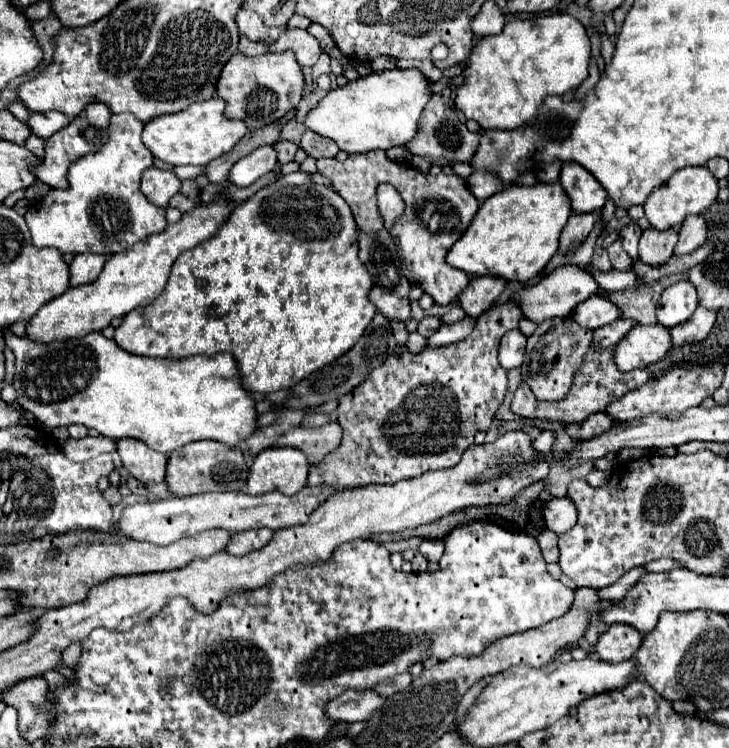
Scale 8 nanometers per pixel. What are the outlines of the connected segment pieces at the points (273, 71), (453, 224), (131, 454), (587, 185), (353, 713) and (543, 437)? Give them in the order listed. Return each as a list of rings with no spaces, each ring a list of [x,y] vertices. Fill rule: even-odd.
[[[293,51],[265,53],[259,57],[235,53],[223,67],[217,81],[217,95],[227,103],[225,117],[241,119],[249,127],[249,131],[257,131],[275,123],[301,101],[301,93],[303,73],[299,63],[295,61]]]
[[[381,149],[349,155],[345,161],[321,157],[317,159],[317,171],[333,181],[333,189],[349,203],[357,227],[365,231],[377,231],[383,227],[383,215],[377,207],[377,187],[381,183],[393,185],[405,201],[403,215],[391,227],[391,235],[397,239],[397,245],[401,249],[401,269],[405,277],[409,279],[409,283],[419,285],[423,293],[431,295],[437,305],[449,305],[457,299],[457,293],[461,293],[461,289],[465,289],[465,285],[469,283],[469,275],[465,271],[453,269],[445,261],[445,255],[449,247],[465,233],[467,225],[479,209],[479,201],[473,197],[461,177],[447,173],[419,173],[409,163],[391,161]]]
[[[119,439],[117,451],[123,459],[123,467],[141,483],[163,483],[169,455],[149,449],[137,439]]]
[[[563,163],[559,183],[575,213],[599,211],[607,201],[607,193],[601,189],[601,183],[577,163]]]
[[[349,689],[325,705],[325,715],[335,723],[365,721],[365,717],[369,717],[369,713],[381,709],[381,703],[385,703],[385,699],[377,693],[373,693],[371,689],[367,689],[367,691]]]
[[[542,431],[533,441],[533,447],[540,453],[551,453],[553,443],[555,442],[555,434],[551,431]]]

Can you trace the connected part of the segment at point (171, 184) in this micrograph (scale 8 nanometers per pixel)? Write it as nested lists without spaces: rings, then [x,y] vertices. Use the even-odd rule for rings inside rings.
[[[149,167],[143,171],[141,177],[141,191],[143,195],[159,207],[165,207],[173,195],[181,189],[181,181],[173,171],[165,171],[159,167]]]

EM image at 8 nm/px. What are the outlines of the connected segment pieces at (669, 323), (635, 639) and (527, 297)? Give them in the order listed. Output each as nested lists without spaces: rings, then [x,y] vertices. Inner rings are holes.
[[[677,281],[667,287],[657,305],[657,319],[667,329],[685,323],[697,307],[697,293],[689,281]]]
[[[617,623],[607,627],[595,645],[595,653],[599,655],[601,661],[609,661],[609,663],[619,663],[625,659],[631,659],[637,645],[641,645],[641,633],[637,633],[637,629],[633,629],[631,625],[625,623]]]
[[[561,265],[553,273],[549,273],[547,277],[543,277],[539,283],[515,291],[513,297],[511,297],[511,301],[515,301],[515,305],[521,307],[521,313],[525,313],[527,319],[531,319],[535,323],[543,323],[545,319],[553,319],[553,317],[561,317],[561,319],[569,317],[569,313],[581,301],[589,299],[597,291],[599,291],[599,285],[595,283],[595,279],[593,279],[591,273],[587,273],[585,269],[581,269],[577,265]]]

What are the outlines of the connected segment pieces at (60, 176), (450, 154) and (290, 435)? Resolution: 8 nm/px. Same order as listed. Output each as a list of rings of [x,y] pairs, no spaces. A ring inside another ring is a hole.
[[[93,103],[93,105],[87,105],[79,117],[75,117],[67,127],[63,127],[61,131],[57,131],[55,135],[51,135],[49,139],[45,139],[45,155],[43,155],[43,163],[33,169],[35,177],[39,181],[43,181],[45,185],[49,187],[59,187],[59,189],[67,189],[69,183],[67,183],[67,169],[69,165],[83,153],[89,153],[93,151],[93,137],[101,139],[101,135],[105,135],[107,127],[109,127],[109,107],[107,105],[101,105],[101,103]]]
[[[431,93],[431,99],[427,103],[427,107],[421,113],[419,119],[419,129],[417,129],[417,137],[413,141],[409,141],[405,145],[407,153],[411,155],[421,155],[431,163],[439,163],[439,165],[451,165],[451,161],[463,161],[467,163],[467,159],[475,153],[479,145],[479,133],[471,133],[465,123],[457,117],[457,113],[447,105],[445,97],[439,93]]]
[[[331,421],[323,427],[293,427],[283,433],[275,445],[279,447],[295,447],[301,449],[311,465],[317,465],[331,449],[335,449],[341,441],[341,427],[337,421]]]

